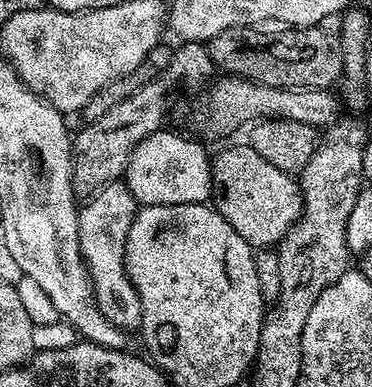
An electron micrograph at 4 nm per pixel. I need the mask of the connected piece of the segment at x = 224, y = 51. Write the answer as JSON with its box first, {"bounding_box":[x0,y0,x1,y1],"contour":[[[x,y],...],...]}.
{"bounding_box":[207,26,342,88],"contour":[[[320,26],[304,29],[273,29],[232,27],[223,29],[207,46],[214,68],[233,77],[252,79],[255,83],[272,87],[324,87],[332,88],[333,82],[342,78],[341,53],[338,44],[321,31]]]}

